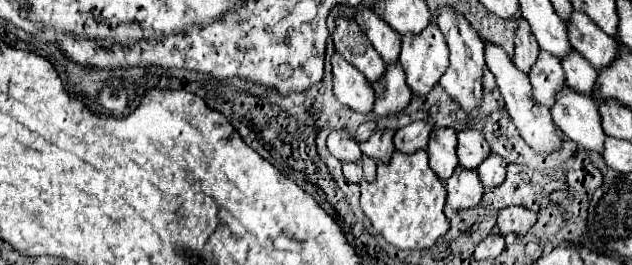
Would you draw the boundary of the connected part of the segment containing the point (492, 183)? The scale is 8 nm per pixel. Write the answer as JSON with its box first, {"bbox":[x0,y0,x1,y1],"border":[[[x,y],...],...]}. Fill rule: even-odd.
{"bbox":[477,154,507,188],"border":[[[489,154],[477,168],[479,172],[479,180],[485,188],[495,188],[503,184],[503,178],[507,174],[507,162],[503,162],[503,158],[499,158],[497,154]]]}

